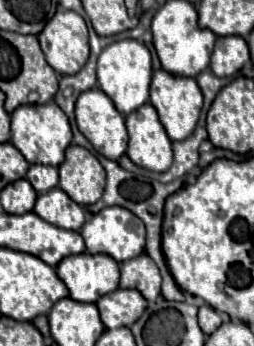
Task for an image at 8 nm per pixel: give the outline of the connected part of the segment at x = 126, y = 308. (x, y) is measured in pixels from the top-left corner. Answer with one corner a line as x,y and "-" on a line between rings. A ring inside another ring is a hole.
118,288
110,294
104,294
96,302
100,310
100,318
106,328
118,326
132,326
148,306
148,300
142,298
138,290

